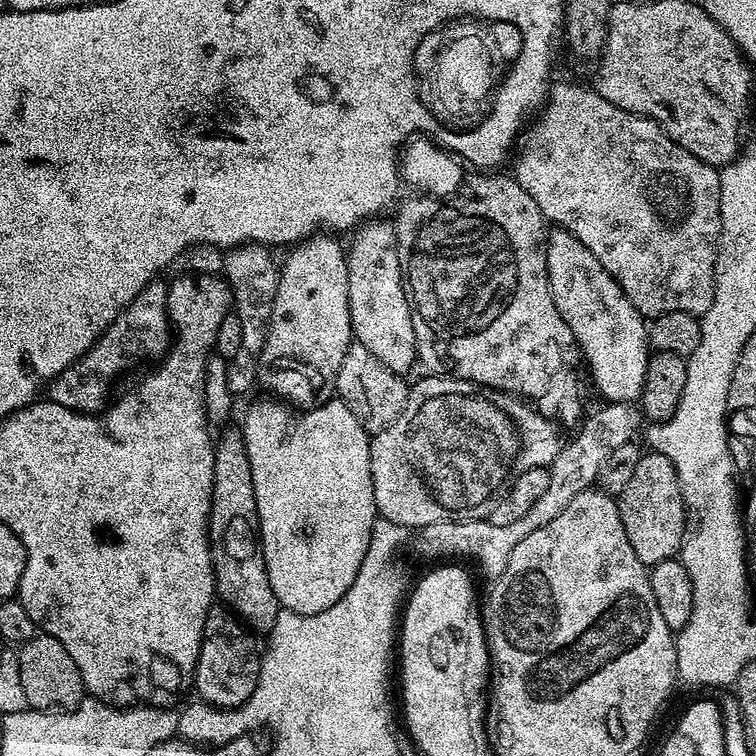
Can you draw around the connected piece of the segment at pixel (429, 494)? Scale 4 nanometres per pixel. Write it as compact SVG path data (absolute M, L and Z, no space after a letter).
M435 374L425 375L425 380L420 380L417 384L413 383L408 389L408 397L406 398L406 406L402 410L402 414L398 414L398 418L394 418L394 422L390 422L390 426L386 426L380 432L375 433L370 440L370 474L372 475L372 481L374 482L374 502L376 503L377 513L383 519L390 522L398 522L405 530L419 530L430 526L431 524L437 524L443 520L478 520L487 517L491 512L493 504L496 503L498 497L505 491L506 485L513 479L514 474L519 474L530 470L531 468L547 468L548 465L554 462L554 458L559 454L562 447L562 439L560 440L561 429L558 427L557 421L547 417L543 412L537 412L535 407L531 403L525 402L520 398L513 398L509 393L497 392L494 388L484 388L480 384L472 384L469 380L458 380L455 376L438 376Z

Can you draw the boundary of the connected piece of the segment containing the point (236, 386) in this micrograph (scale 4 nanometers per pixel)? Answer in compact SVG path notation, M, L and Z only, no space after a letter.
M247 243L236 245L224 254L223 275L232 290L233 315L241 323L244 343L234 354L230 367L226 372L226 383L233 394L248 392L258 384L256 365L260 359L262 347L268 333L270 310L273 309L274 294L277 293L279 269L271 252L265 245Z

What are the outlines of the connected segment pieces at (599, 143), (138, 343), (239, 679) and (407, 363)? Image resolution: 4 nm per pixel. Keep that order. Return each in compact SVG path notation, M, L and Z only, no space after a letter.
M553 83L539 109L539 116L540 120L533 122L532 129L530 129L531 124L527 129L528 137L526 137L527 132L523 137L524 145L521 146L520 153L516 156L514 179L522 186L522 190L526 190L526 194L530 194L530 198L534 198L534 202L538 202L538 210L544 215L545 221L552 223L553 220L556 223L553 225L574 234L574 238L578 238L578 242L582 242L582 246L586 246L586 250L590 250L590 254L594 254L594 258L598 258L598 262L602 262L602 266L606 266L608 273L616 279L618 286L622 286L622 290L641 316L651 318L661 316L664 312L685 312L697 318L704 317L706 310L710 310L710 306L714 302L716 247L720 245L719 171L711 164L694 158L694 154L690 154L690 150L678 146L678 142L669 138L663 128L659 124L655 124L653 120L647 120L644 116L635 116L632 112L622 110L618 106L614 106L614 102L606 102L606 98L599 96L591 87L583 88L580 84Z
M160 283L146 285L134 298L134 302L99 336L91 350L85 352L82 358L74 361L61 376L57 376L47 385L47 399L75 412L95 414L109 403L108 391L111 390L112 383L127 368L132 368L139 360L148 360L151 356L163 357L169 351L174 333L168 318L168 284Z
M213 603L206 614L206 626L202 630L202 642L198 650L198 662L194 677L194 692L199 699L216 708L237 708L244 704L260 673L261 653L256 652L253 633L242 623L239 616L223 603Z
M372 218L351 233L352 245L346 248L348 258L348 301L355 343L364 344L382 366L391 372L408 374L417 363L416 335L412 311L404 295L396 249L396 226L391 219Z

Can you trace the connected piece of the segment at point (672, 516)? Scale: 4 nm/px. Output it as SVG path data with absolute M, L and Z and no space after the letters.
M645 451L630 482L626 482L626 486L619 492L618 503L622 526L626 526L626 538L630 538L634 554L638 554L645 566L673 559L679 553L688 530L688 510L684 506L678 474L670 458L660 452Z

